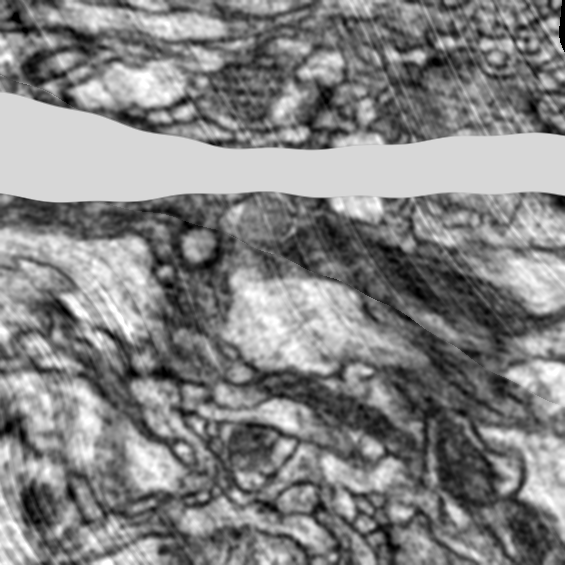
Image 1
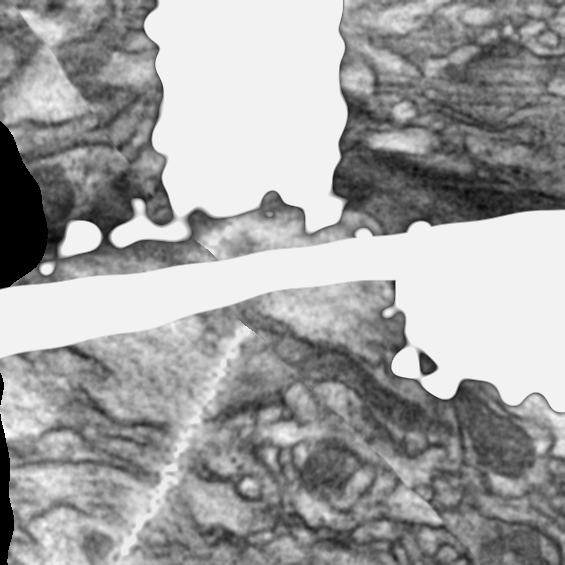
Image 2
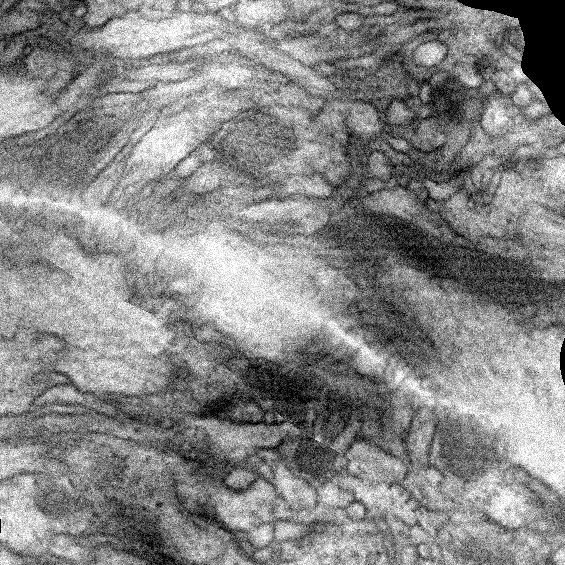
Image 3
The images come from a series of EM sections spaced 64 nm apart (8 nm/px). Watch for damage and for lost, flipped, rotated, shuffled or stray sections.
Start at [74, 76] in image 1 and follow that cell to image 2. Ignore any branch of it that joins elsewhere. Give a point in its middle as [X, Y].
[143, 134]

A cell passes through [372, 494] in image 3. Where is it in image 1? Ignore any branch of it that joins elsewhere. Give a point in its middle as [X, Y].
[395, 480]

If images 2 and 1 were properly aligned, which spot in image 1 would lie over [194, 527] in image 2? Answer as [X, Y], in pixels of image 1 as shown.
[133, 491]

